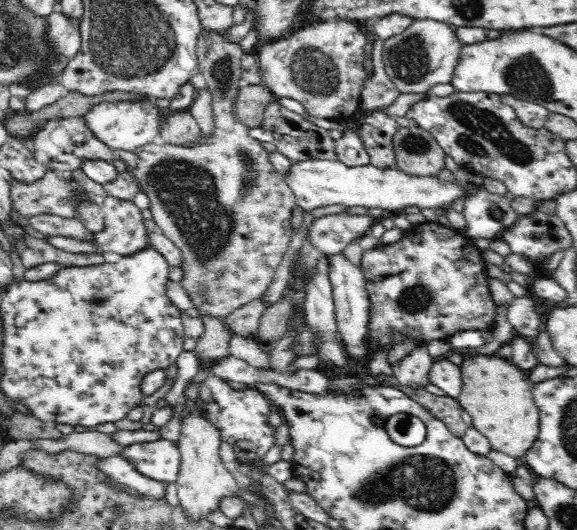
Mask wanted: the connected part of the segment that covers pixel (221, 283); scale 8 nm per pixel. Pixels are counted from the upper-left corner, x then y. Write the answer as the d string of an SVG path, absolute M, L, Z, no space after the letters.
M200 32L195 47L199 73L204 76L206 91L210 93L213 128L202 138L196 138L186 145L155 145L150 142L134 148L136 167L131 170L142 192L148 194L151 206L149 217L156 222L158 229L166 235L181 251L184 257L182 268L186 278L180 282L186 292L192 296L204 323L204 333L197 340L193 353L198 360L198 372L212 372L219 360L230 356L230 344L237 335L226 329L222 317L255 297L260 297L272 283L272 279L281 265L282 257L291 243L292 215L298 207L296 194L291 185L278 172L269 153L262 147L259 139L253 138L249 128L236 116L236 104L241 79L242 50L238 43L226 40L226 32Z

